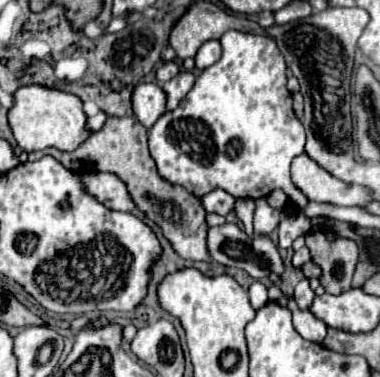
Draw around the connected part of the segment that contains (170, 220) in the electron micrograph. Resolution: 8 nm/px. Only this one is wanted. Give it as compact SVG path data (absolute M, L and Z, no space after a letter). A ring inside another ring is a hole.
M107 117L105 125L91 133L75 151L71 153L59 153L59 149L41 149L41 151L31 151L29 161L37 161L43 155L55 157L63 167L69 171L77 171L81 167L83 171L105 171L117 175L129 191L131 201L137 205L141 213L153 223L157 223L163 231L163 237L171 243L171 247L189 261L205 261L209 259L207 253L207 223L205 223L205 209L203 203L185 191L181 185L171 185L165 181L159 171L155 161L149 155L147 149L147 129L135 121L135 117Z

